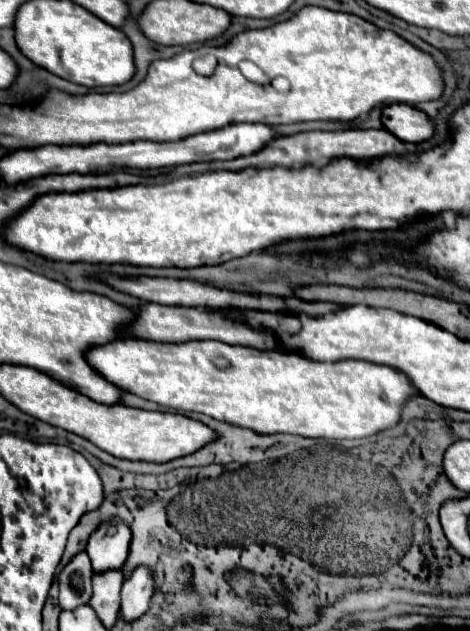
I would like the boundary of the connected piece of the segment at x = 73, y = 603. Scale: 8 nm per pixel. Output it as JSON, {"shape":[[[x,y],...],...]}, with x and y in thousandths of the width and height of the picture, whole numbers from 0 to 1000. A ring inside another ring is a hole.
{"shape":[[[185,875],[160,878],[126,910],[126,957],[134,967],[185,957],[194,948],[194,887]]]}

